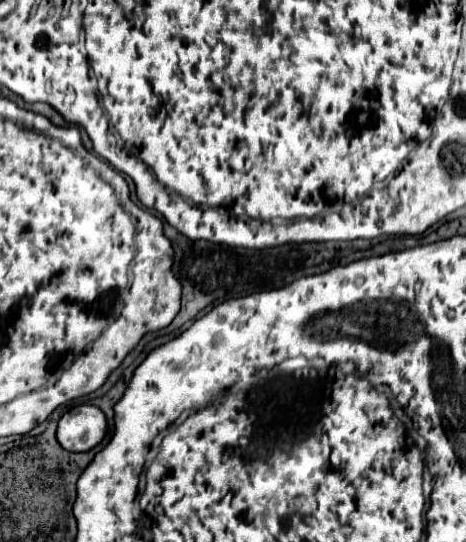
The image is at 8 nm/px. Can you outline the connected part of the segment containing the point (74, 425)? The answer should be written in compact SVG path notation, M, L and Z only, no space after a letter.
M78 405L58 421L56 439L66 451L90 451L106 435L106 417L94 405Z

